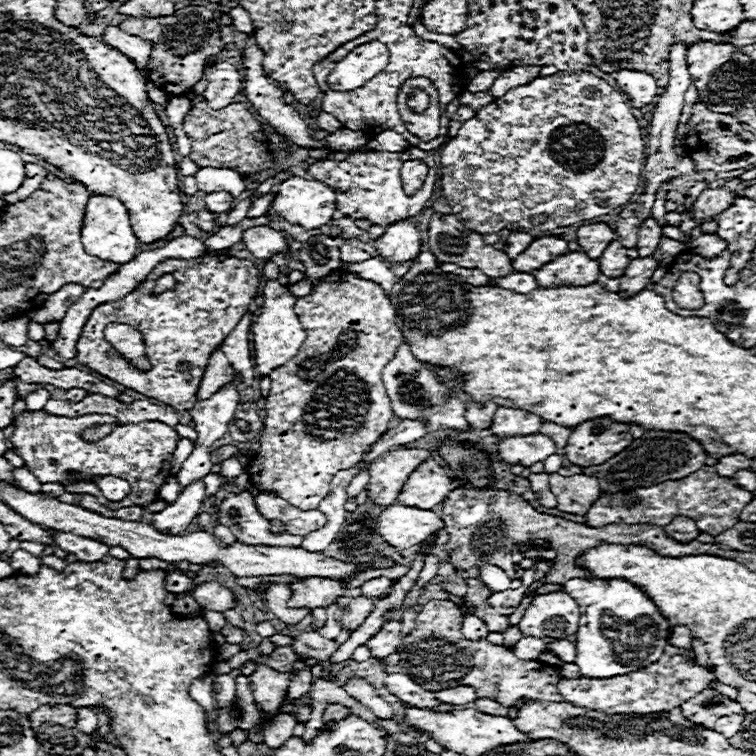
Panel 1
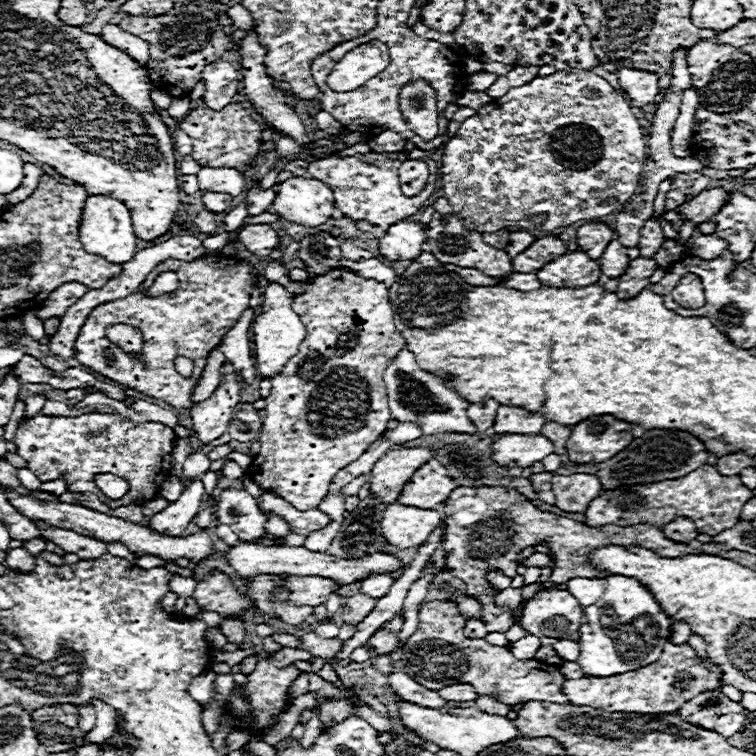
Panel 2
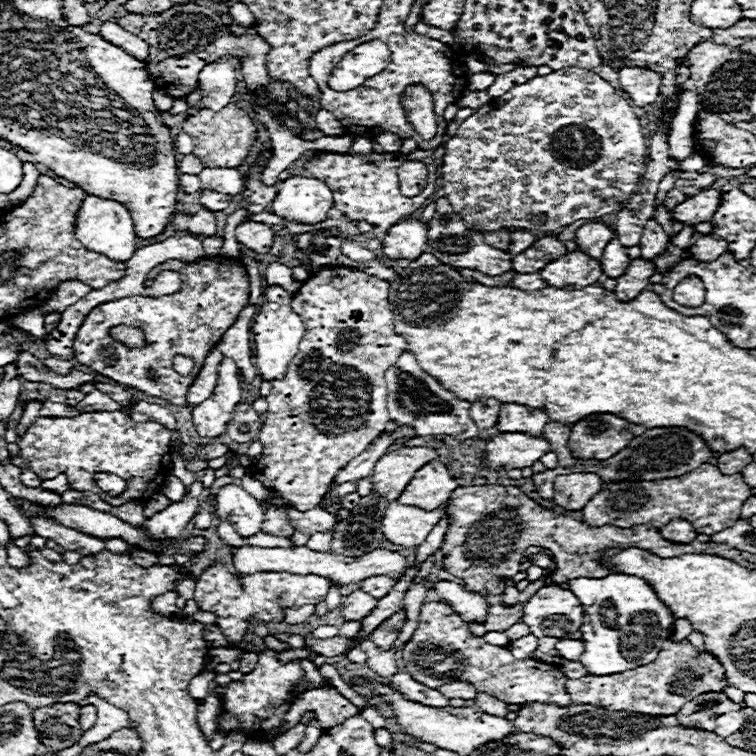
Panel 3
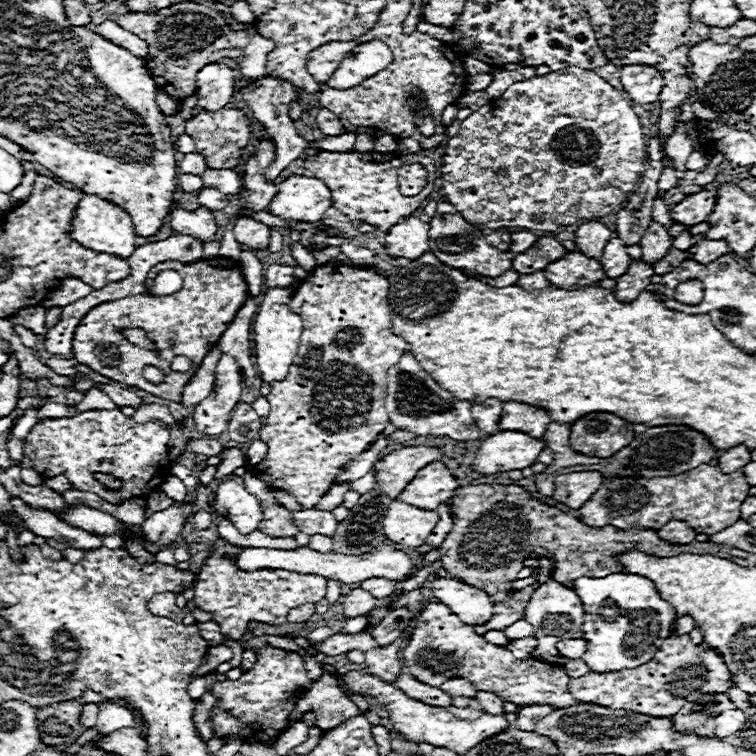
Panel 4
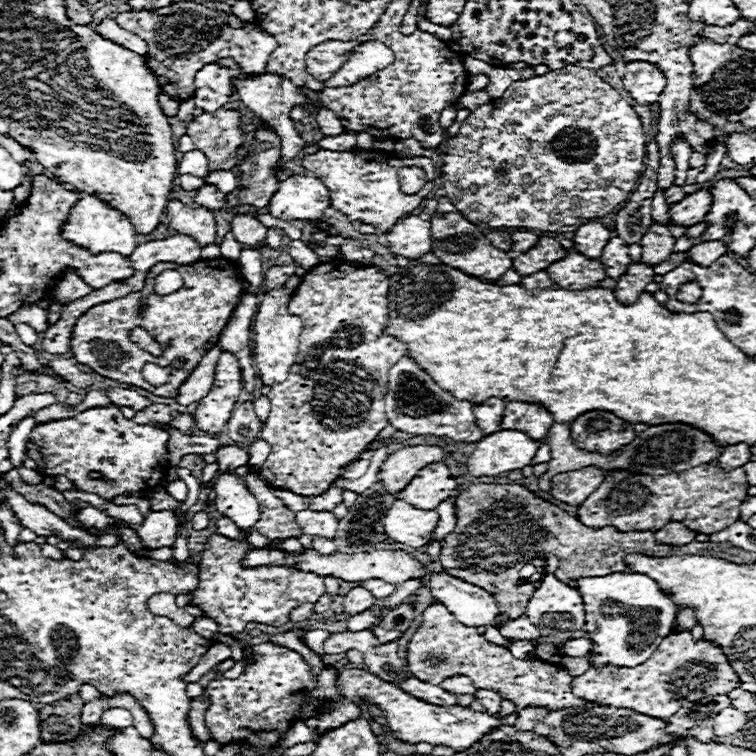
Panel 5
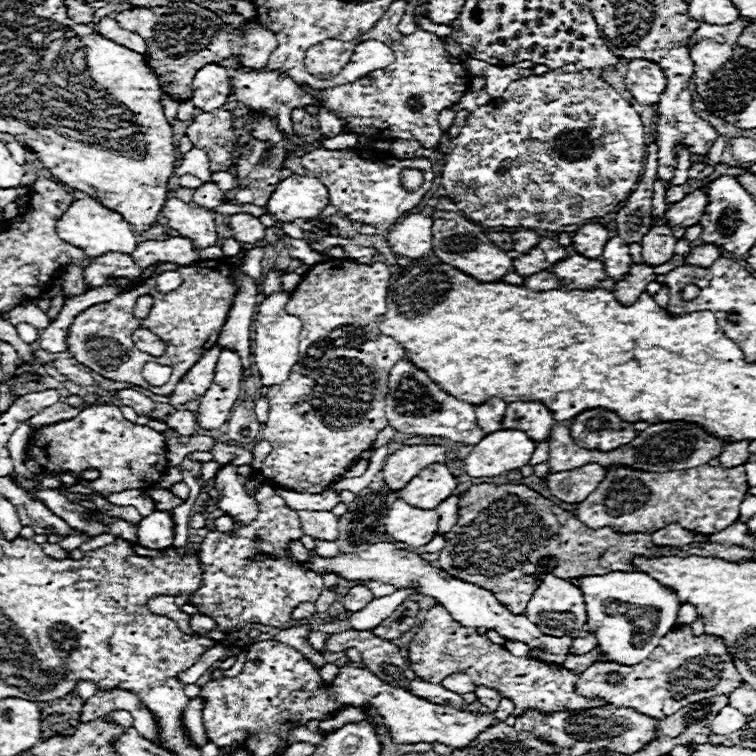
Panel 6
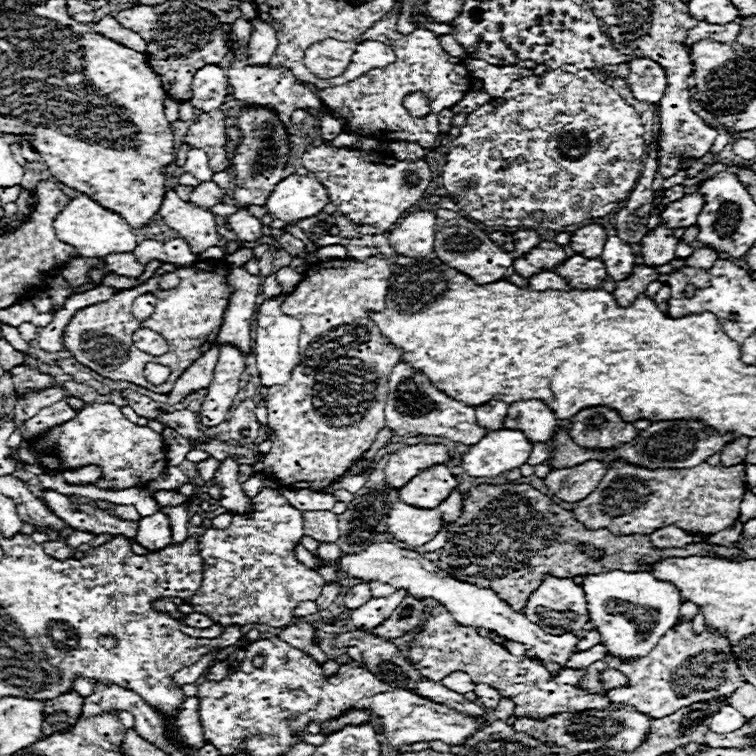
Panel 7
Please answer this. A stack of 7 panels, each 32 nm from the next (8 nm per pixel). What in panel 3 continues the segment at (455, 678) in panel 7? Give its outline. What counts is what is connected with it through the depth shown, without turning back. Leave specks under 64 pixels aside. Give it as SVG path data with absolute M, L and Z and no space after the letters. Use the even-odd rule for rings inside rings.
M450 682L450 684L444 684L440 688L440 692L446 696L446 698L462 698L462 700L474 700L478 694L474 690L472 684L468 682Z

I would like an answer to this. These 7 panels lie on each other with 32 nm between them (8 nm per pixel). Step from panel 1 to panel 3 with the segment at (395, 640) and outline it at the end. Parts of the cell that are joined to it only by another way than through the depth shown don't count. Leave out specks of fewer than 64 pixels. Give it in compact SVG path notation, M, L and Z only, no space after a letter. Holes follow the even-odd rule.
M404 610L396 612L394 616L390 616L388 620L384 620L372 634L370 634L370 640L380 648L380 650L390 650L394 640L398 638L402 626L406 622L406 614Z

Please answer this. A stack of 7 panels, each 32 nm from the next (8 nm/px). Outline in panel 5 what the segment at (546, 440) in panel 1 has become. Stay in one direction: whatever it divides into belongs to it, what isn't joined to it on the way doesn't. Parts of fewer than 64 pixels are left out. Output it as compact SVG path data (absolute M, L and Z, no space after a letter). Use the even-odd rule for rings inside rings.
M494 432L478 442L468 462L468 472L472 476L496 476L520 470L530 466L540 446L542 442L532 440L526 432Z

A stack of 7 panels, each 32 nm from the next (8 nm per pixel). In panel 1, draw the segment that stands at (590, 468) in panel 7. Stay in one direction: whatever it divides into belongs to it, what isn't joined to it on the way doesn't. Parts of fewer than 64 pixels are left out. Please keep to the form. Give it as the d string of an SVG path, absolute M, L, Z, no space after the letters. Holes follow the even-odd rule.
M550 474L550 488L558 498L558 510L568 514L584 516L596 498L600 498L598 480L586 474L576 474L570 478Z

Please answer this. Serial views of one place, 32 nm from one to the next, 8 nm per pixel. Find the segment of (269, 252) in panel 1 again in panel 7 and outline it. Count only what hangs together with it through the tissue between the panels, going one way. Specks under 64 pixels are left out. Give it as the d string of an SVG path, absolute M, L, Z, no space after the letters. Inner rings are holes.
M240 210L228 216L228 226L236 232L242 242L256 242L262 238L262 224L248 210Z

